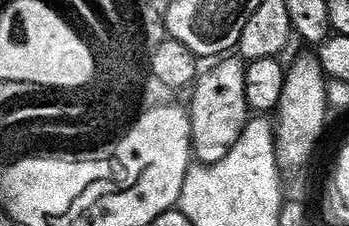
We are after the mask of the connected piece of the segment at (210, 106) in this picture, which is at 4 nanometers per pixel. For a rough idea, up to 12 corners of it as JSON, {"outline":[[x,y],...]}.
{"outline":[[223,58],[189,103],[193,152],[221,163],[249,124],[247,68]]}

